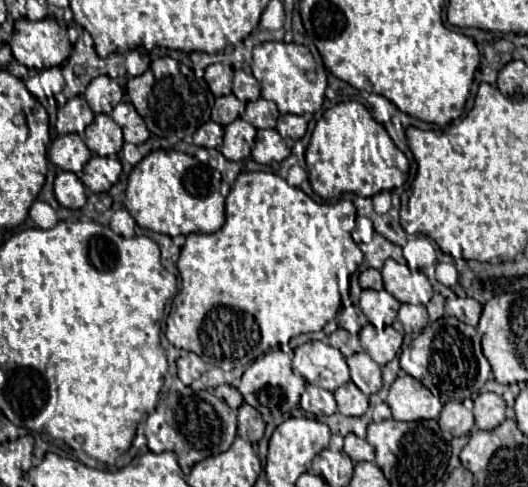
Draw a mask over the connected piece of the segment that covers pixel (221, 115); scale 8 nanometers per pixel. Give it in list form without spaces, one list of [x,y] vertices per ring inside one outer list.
[[[233,94],[221,96],[215,100],[215,106],[212,107],[211,120],[215,120],[221,126],[231,124],[237,120],[245,111],[246,104],[237,100]]]

